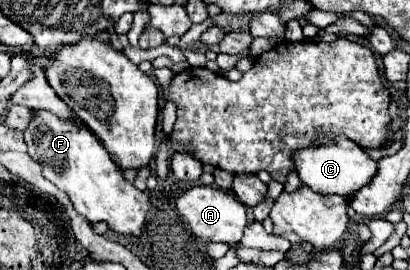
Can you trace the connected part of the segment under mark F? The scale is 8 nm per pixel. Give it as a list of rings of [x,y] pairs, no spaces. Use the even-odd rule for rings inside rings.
[[[38,110],[36,118],[26,128],[28,154],[42,166],[42,176],[50,180],[58,190],[66,192],[74,210],[82,214],[88,222],[106,222],[110,230],[118,234],[140,236],[146,214],[150,210],[150,200],[146,192],[134,188],[128,182],[106,148],[94,138],[86,128],[78,128],[72,122],[64,122],[58,116]]]

